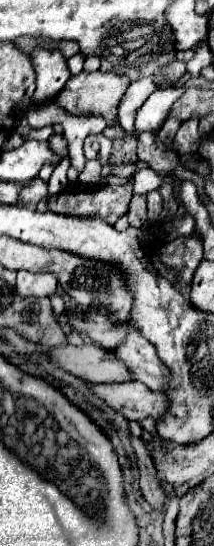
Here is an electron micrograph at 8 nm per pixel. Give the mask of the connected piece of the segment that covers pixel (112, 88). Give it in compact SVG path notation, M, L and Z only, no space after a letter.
M81 71L81 89L79 99L57 99L57 103L71 115L81 115L93 111L105 115L109 125L115 125L117 105L129 87L129 79L117 73L87 73Z

